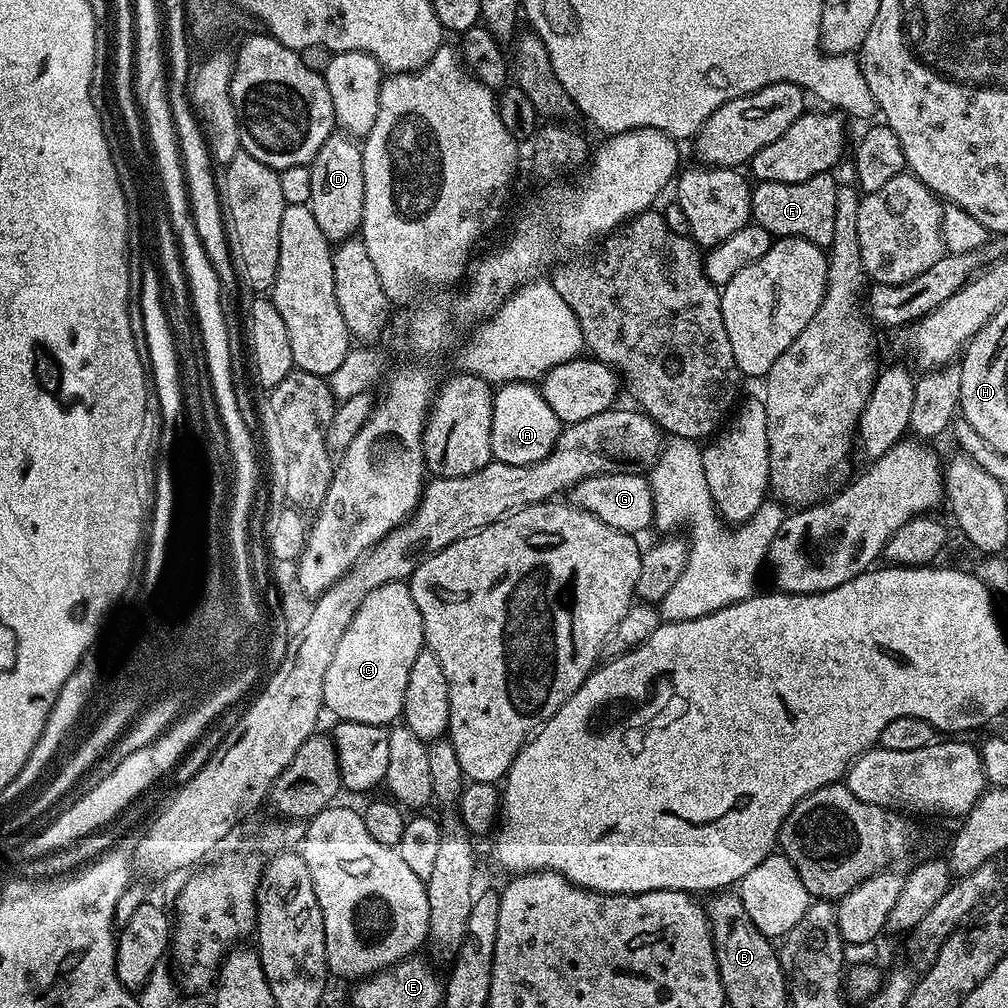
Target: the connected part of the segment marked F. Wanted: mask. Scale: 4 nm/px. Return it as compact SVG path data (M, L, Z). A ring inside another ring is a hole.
M827 172L806 182L783 184L759 181L752 188L752 220L773 236L793 236L814 242L825 250L832 247L834 239L834 214L836 213L836 180Z

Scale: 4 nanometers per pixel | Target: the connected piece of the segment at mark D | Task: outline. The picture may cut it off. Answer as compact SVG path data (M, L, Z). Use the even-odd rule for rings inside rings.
M333 131L310 165L310 198L307 206L318 222L318 230L329 242L353 239L364 217L363 147L349 133Z

